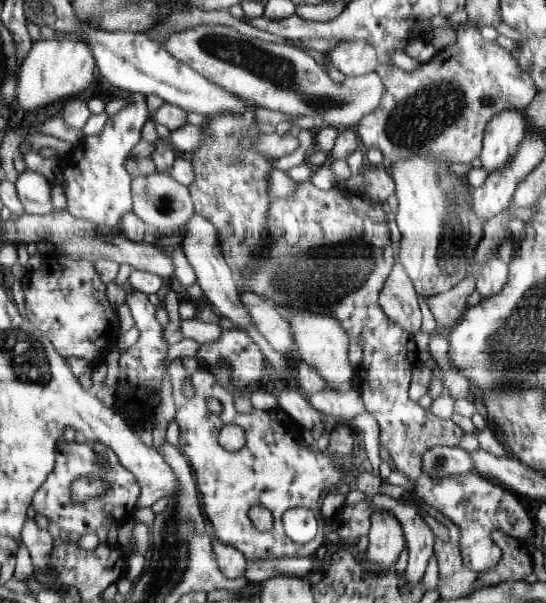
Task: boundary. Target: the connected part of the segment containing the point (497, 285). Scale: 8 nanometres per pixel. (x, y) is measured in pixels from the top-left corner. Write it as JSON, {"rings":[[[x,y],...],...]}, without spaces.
{"rings":[[[493,256],[481,265],[483,267],[477,274],[476,291],[480,293],[482,299],[496,296],[506,284],[509,264]]]}

